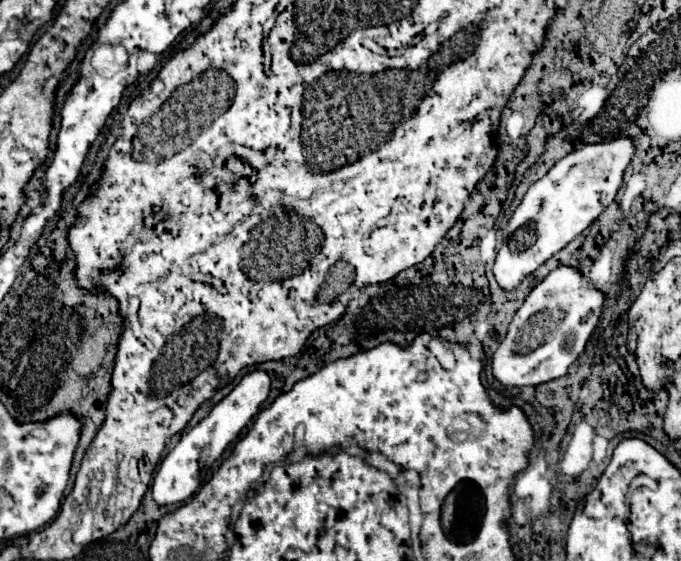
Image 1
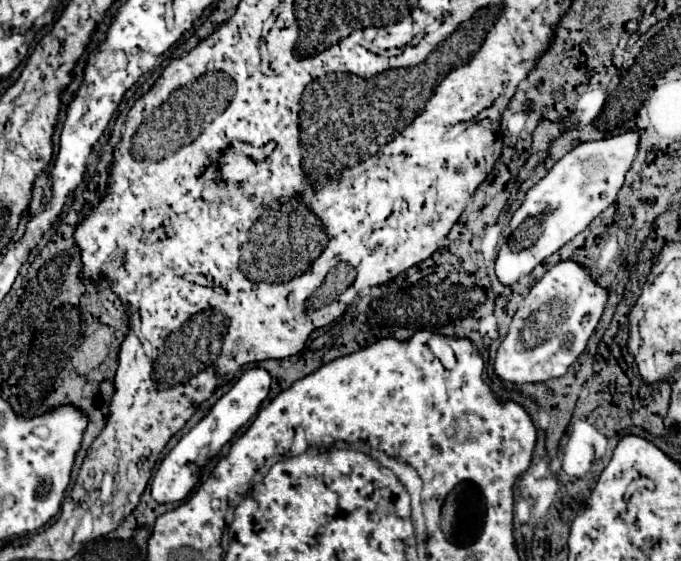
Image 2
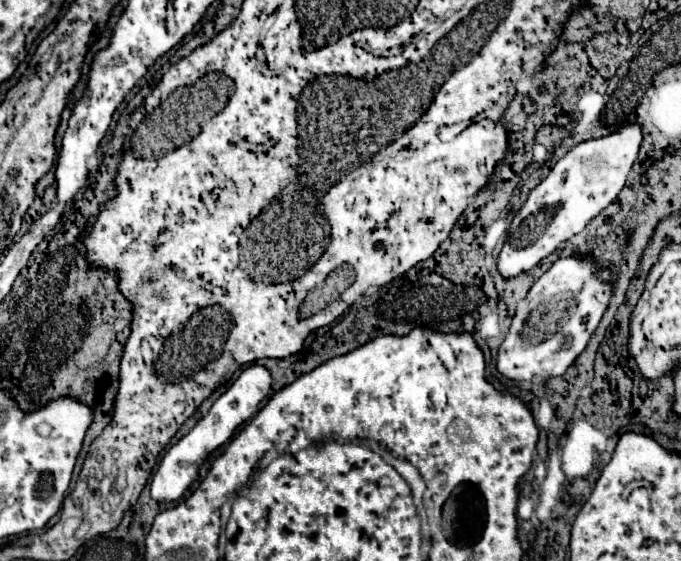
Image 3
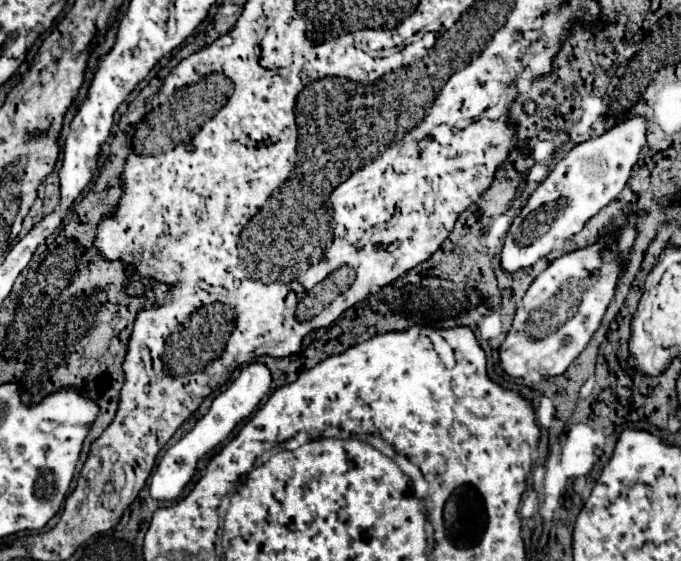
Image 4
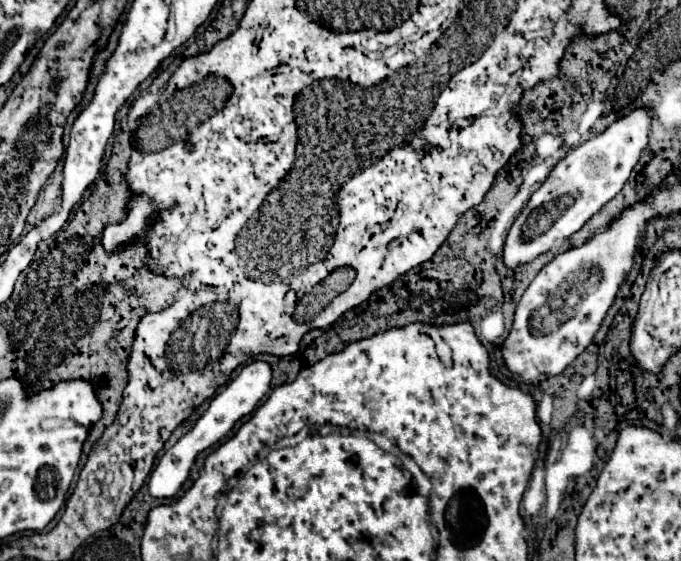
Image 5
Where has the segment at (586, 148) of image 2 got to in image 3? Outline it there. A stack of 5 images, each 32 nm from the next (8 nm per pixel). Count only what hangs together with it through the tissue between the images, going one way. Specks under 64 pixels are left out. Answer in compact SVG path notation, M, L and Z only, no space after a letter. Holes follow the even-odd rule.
M628 124L620 132L596 140L586 140L574 146L560 158L548 176L528 194L522 208L516 212L508 238L498 256L498 272L504 280L514 280L534 268L542 258L550 256L566 240L584 230L608 204L616 200L626 184L626 176L638 158L642 144L642 126Z

